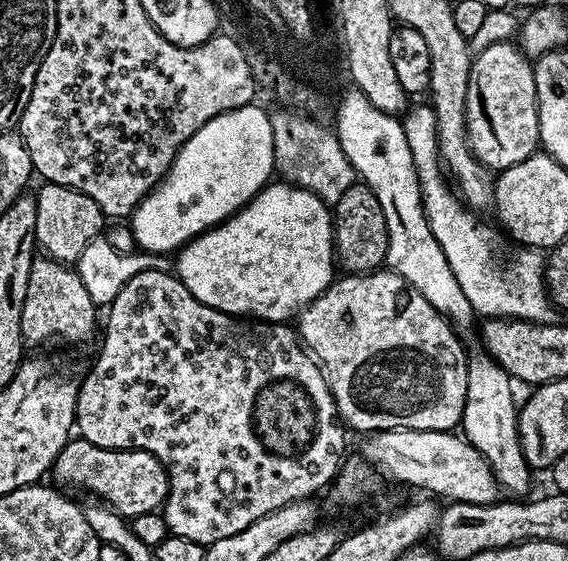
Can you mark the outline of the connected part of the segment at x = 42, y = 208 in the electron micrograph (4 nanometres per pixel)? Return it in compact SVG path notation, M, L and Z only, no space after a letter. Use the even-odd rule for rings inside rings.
M44 182L40 191L35 191L36 199L36 245L49 258L65 264L79 263L82 252L91 242L101 237L106 226L106 216L81 190L72 190L69 186L59 186L53 182Z

